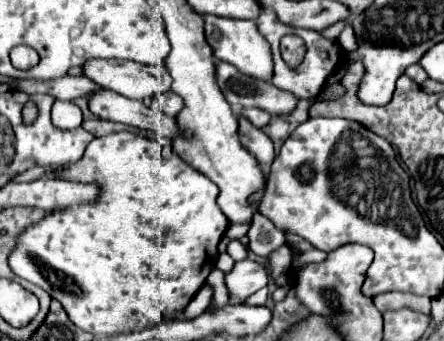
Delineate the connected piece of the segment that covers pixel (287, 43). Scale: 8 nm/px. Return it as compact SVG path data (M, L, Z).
M284 36L282 38L282 58L290 68L296 68L304 56L306 48L298 36Z

